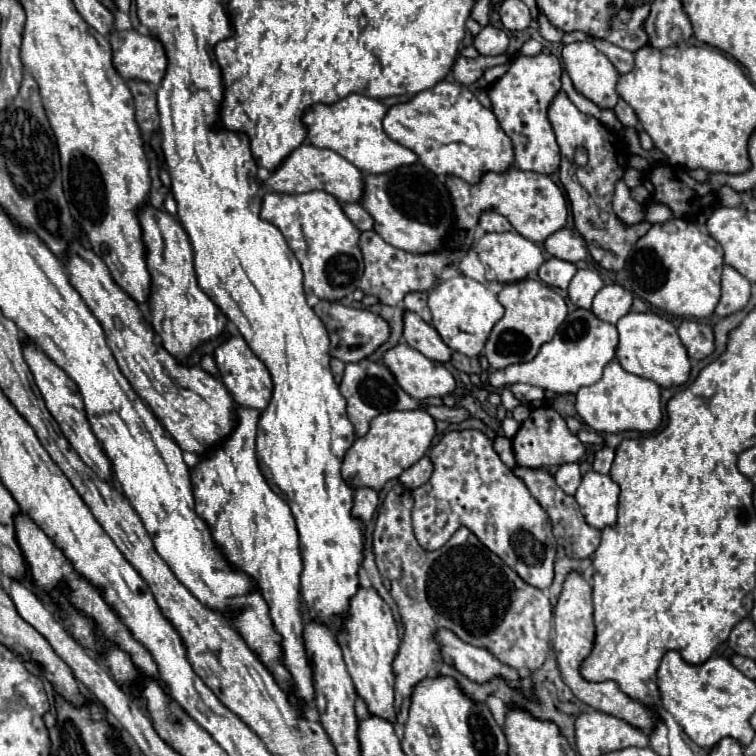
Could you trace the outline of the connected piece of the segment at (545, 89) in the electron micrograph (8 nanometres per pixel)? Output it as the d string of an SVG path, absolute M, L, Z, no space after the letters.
M537 54L531 58L521 56L511 64L503 78L487 86L493 114L497 116L505 134L511 138L515 150L515 166L521 170L547 176L559 170L561 150L547 116L547 108L561 90L561 74L563 66L553 54Z

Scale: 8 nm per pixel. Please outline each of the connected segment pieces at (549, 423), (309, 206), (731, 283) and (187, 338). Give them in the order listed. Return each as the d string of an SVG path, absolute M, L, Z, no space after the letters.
M533 408L531 416L521 424L519 432L513 438L513 454L515 454L517 466L549 468L549 466L561 466L567 462L577 462L585 454L585 446L567 428L563 416L559 416L553 408Z
M313 190L307 194L267 192L263 196L261 218L275 224L297 256L305 274L305 294L337 302L351 294L363 276L363 256L359 248L361 232L347 218L343 206L331 194Z
M725 266L723 268L723 280L721 280L721 300L715 308L717 316L729 316L739 312L747 306L751 296L751 282L743 278L735 268Z
M149 204L139 212L139 220L143 226L143 240L149 250L147 268L151 272L151 326L161 336L163 348L181 362L203 342L221 336L225 332L227 318L197 284L193 250L183 226L167 212L155 210Z

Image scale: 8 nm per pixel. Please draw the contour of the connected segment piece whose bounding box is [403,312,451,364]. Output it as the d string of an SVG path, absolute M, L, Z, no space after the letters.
M405 312L403 338L411 348L419 350L429 360L443 362L443 364L451 362L451 348L441 340L439 332L415 312Z

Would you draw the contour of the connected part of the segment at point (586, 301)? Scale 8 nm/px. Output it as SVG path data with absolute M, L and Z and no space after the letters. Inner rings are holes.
M579 269L569 284L569 300L577 308L591 308L595 294L603 288L603 280L596 269Z

